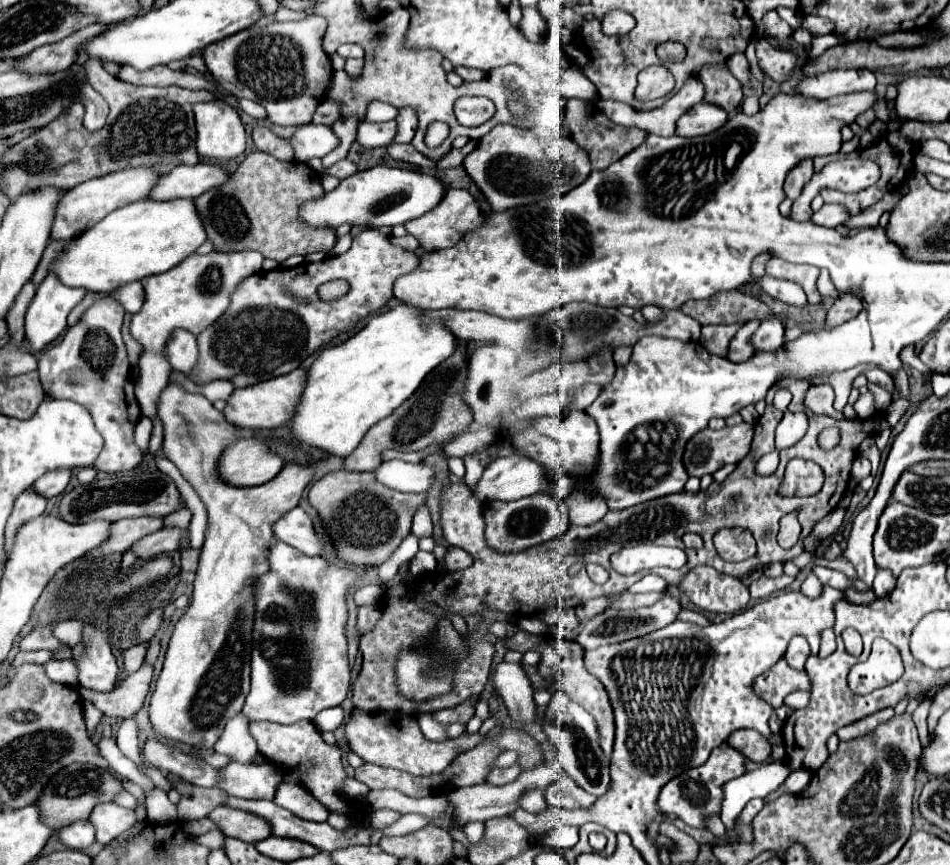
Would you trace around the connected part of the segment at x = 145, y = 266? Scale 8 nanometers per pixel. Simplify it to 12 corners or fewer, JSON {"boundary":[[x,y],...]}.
{"boundary":[[135,201],[49,265],[107,293],[199,245],[193,201]]}

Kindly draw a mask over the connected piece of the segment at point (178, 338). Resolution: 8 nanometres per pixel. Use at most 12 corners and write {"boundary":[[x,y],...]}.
{"boundary":[[177,329],[167,341],[171,367],[191,379],[199,349],[189,331]]}

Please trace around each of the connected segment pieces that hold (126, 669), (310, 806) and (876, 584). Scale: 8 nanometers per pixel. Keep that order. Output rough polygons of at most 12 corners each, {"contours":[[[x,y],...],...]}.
{"contours":[[[135,645],[123,651],[123,673],[113,689],[119,689],[125,677],[141,667],[147,647]],[[279,783],[273,801],[305,821],[329,811],[301,785]],[[879,571],[873,581],[877,597],[887,597],[895,589],[895,577]]]}

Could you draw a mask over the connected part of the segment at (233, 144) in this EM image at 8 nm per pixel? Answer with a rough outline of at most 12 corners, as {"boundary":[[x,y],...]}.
{"boundary":[[221,99],[197,103],[197,153],[231,161],[245,127]]}

